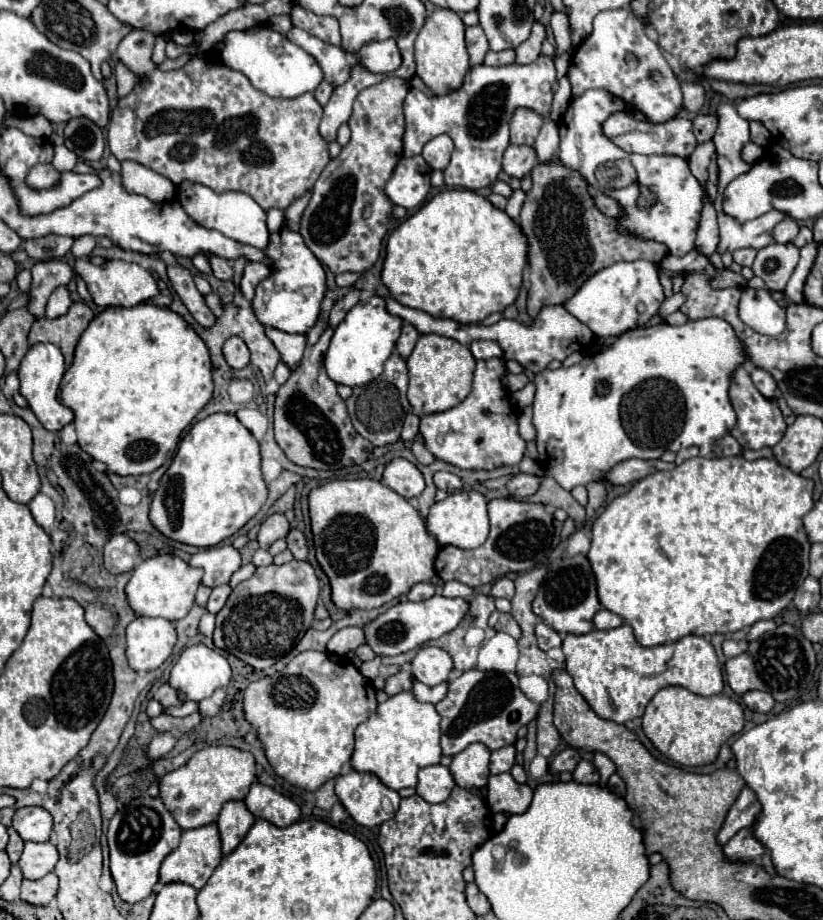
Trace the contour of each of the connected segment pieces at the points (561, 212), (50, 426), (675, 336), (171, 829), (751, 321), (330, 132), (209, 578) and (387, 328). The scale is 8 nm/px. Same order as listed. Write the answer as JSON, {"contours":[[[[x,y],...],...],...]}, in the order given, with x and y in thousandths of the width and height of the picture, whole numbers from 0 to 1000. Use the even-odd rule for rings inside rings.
{"contours":[[[[680,173],[654,177],[646,184],[646,205],[632,229],[632,247],[642,258],[642,342],[651,347],[663,332],[685,332],[727,295],[751,284],[804,284],[812,268],[795,260],[756,253],[753,240],[736,236],[714,210],[712,195]]],[[[44,373],[36,377],[32,388],[24,395],[22,410],[24,410],[24,427],[32,432],[36,445],[44,449],[46,458],[58,466],[58,468],[73,468],[78,462],[83,462],[90,455],[90,449],[70,436],[70,421],[75,414],[75,408],[80,403],[80,395],[70,377],[63,373]]],[[[855,345],[834,349],[831,353],[802,351],[785,358],[768,358],[753,364],[734,382],[712,386],[702,397],[659,403],[649,410],[654,421],[649,432],[649,464],[654,505],[663,516],[673,518],[688,534],[717,523],[731,523],[736,512],[748,503],[778,497],[800,499],[809,488],[826,490],[831,486],[851,486],[865,482],[894,462],[894,449],[887,440],[885,421],[897,397],[909,395],[904,375],[889,353],[875,345]],[[727,416],[736,416],[739,427],[727,429]],[[821,425],[829,432],[821,436]]],[[[173,864],[160,868],[146,879],[131,897],[131,921],[134,921],[134,947],[143,966],[143,973],[153,982],[168,982],[177,977],[192,960],[192,945],[204,927],[219,918],[219,897],[202,879],[194,866]]],[[[906,312],[902,316],[902,325],[899,325],[899,347],[911,353],[916,360],[926,362],[926,364],[948,364],[955,355],[955,336],[938,325],[938,318],[933,314],[914,314]]],[[[428,82],[418,92],[406,97],[401,110],[394,116],[394,127],[391,127],[391,134],[389,134],[389,147],[394,149],[396,155],[406,153],[411,138],[425,129],[428,112],[430,112],[433,103],[440,97],[457,92],[469,84],[471,82]]],[[[272,588],[262,595],[245,597],[231,608],[233,616],[248,618],[245,634],[253,638],[265,638],[277,634],[282,623],[292,616],[292,601],[284,597],[281,589]]],[[[459,321],[437,325],[418,345],[418,349],[406,358],[401,377],[394,388],[396,403],[403,414],[416,418],[442,418],[464,405],[467,392],[476,386],[481,371],[486,366],[488,347],[471,340],[469,327]]]]}

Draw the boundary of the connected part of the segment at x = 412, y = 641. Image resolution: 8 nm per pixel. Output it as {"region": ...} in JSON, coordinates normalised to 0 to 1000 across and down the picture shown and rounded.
{"region":[[[527,647],[518,653],[510,655],[486,655],[474,660],[469,666],[459,668],[454,675],[442,679],[445,686],[445,699],[452,703],[457,712],[486,712],[498,705],[505,705],[508,701],[515,701],[518,697],[532,695],[539,688],[547,688],[554,684],[554,679],[564,673],[569,666],[569,653],[561,649],[539,649],[539,647]]]}

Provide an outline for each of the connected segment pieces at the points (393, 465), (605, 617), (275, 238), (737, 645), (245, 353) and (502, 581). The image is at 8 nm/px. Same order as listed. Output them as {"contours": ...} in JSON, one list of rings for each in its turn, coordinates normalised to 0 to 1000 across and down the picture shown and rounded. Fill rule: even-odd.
{"contours":[[[[476,499],[467,510],[464,525],[493,542],[508,540],[515,534],[513,514],[493,499]]],[[[729,662],[724,668],[722,668],[722,679],[724,684],[746,684],[746,682],[753,682],[758,677],[758,673],[739,662]]],[[[348,242],[340,251],[328,253],[326,268],[321,271],[323,279],[330,284],[328,299],[318,303],[311,312],[311,321],[306,325],[306,336],[311,347],[345,362],[372,364],[389,342],[389,329],[396,323],[396,297],[384,277],[369,266],[367,255],[355,251]]],[[[885,695],[885,697],[880,697],[877,703],[880,703],[880,712],[887,716],[887,714],[894,714],[894,712],[902,712],[906,708],[909,699],[906,697],[889,697],[889,695]]],[[[279,366],[272,373],[272,388],[282,401],[294,401],[304,395],[304,382],[292,366]]],[[[608,627],[600,632],[598,636],[598,649],[615,649],[622,651],[625,649],[625,634],[617,627]]]]}

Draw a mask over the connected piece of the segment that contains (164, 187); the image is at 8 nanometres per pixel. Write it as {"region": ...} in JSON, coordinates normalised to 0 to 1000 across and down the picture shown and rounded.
{"region":[[[151,175],[146,190],[148,190],[148,203],[156,210],[175,212],[187,221],[207,218],[214,210],[214,203],[204,195],[163,175]]]}

